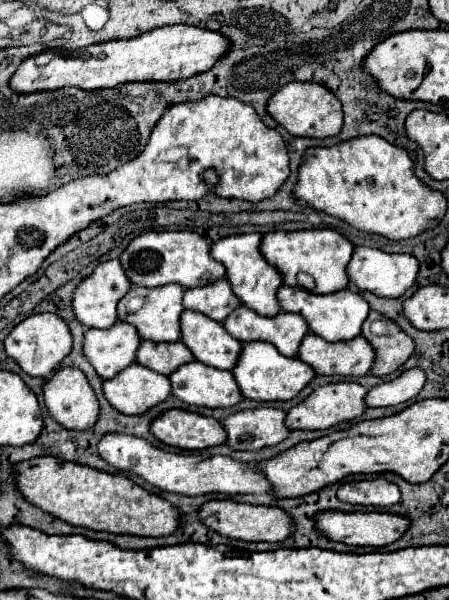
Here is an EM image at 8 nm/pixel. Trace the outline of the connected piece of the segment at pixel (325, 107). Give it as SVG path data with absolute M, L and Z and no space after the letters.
M286 83L268 99L266 111L294 137L334 137L342 129L342 105L320 83Z

